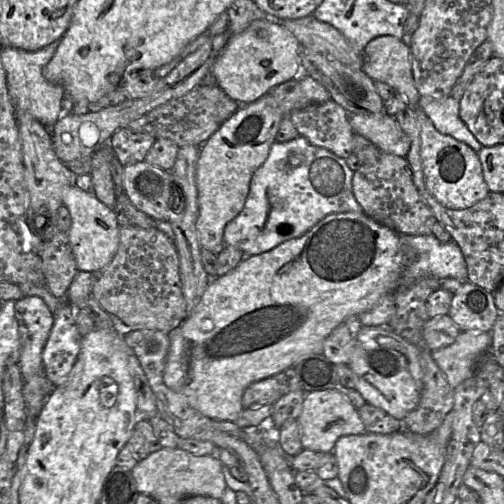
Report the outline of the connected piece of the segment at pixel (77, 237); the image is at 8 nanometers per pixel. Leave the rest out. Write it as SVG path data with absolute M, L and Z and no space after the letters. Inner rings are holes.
M75 185L64 188L63 205L67 207L71 216L71 227L67 232L69 242L75 257L78 271L96 273L105 268L117 253L120 232L116 215L110 208Z

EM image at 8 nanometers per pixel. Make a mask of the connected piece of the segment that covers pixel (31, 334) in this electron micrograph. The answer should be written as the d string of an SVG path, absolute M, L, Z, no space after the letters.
M23 296L15 302L20 338L19 367L23 380L43 372L42 352L53 326L54 314L38 296Z

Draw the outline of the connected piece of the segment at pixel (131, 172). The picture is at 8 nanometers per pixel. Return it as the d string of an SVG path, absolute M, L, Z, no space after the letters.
M136 162L123 169L123 187L131 203L140 211L154 220L166 222L175 221L177 213L170 208L171 175L169 171L164 171L157 166L147 162Z

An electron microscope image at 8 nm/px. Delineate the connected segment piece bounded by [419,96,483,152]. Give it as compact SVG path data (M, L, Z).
M421 96L419 105L440 133L452 136L476 152L483 147L461 120L458 99L452 96L443 98Z

